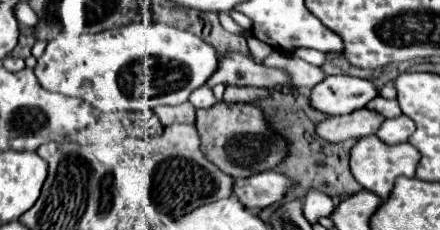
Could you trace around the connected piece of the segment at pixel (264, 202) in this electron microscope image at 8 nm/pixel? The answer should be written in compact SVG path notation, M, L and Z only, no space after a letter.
M266 170L256 176L234 180L232 194L248 208L248 212L258 212L274 202L278 202L286 190L290 188L290 180L276 170Z

